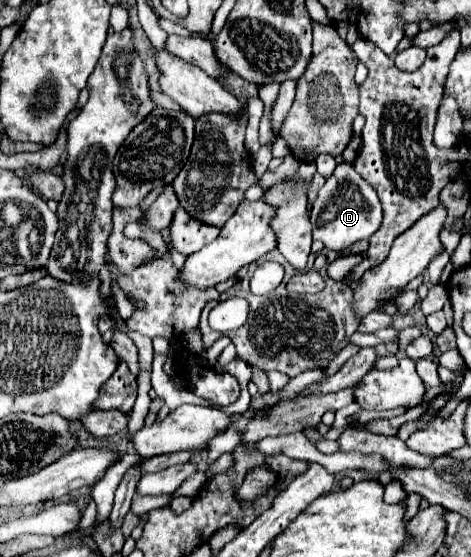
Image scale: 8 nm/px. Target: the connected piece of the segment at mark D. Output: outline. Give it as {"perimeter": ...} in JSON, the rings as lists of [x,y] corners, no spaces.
{"perimeter":[[[350,163],[336,165],[330,179],[326,179],[316,203],[312,203],[314,239],[320,239],[328,249],[342,251],[360,239],[368,239],[382,223],[382,205],[374,187],[364,181]]]}

